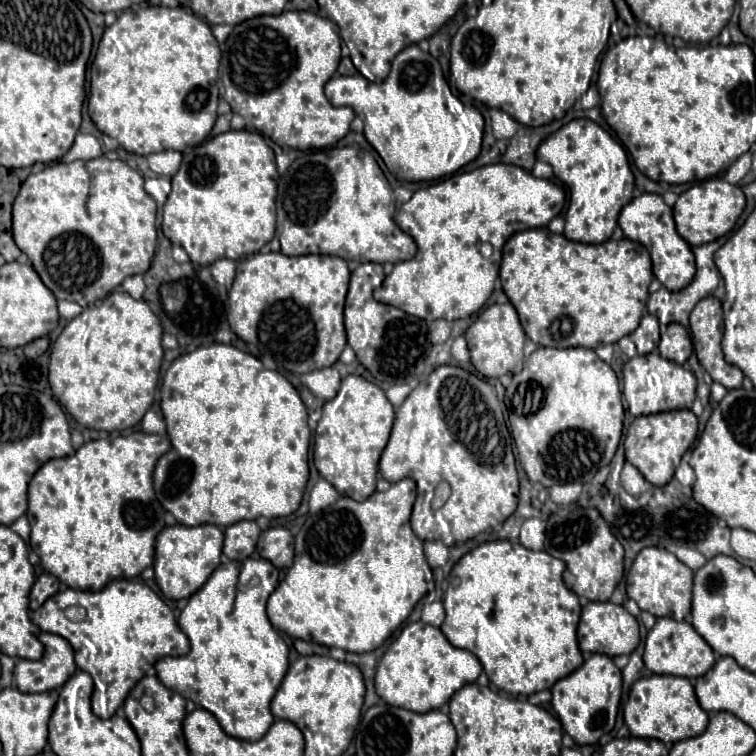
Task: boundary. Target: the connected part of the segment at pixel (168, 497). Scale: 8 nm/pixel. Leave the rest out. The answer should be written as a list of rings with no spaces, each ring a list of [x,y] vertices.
[[[210,344],[200,346],[194,352],[182,354],[172,362],[168,372],[164,374],[162,388],[160,388],[160,408],[164,414],[164,422],[171,448],[156,462],[154,468],[154,492],[160,504],[176,516],[176,520],[184,526],[198,526],[198,524],[216,524],[216,526],[228,526],[240,520],[256,520],[260,516],[264,518],[280,518],[289,516],[298,510],[302,502],[302,494],[308,482],[308,448],[312,439],[312,431],[308,426],[308,412],[304,402],[300,400],[296,388],[276,370],[268,370],[262,366],[262,362],[248,352],[242,352],[230,344]]]

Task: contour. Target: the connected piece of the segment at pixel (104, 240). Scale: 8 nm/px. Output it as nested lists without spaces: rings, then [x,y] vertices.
[[[106,156],[82,162],[82,160],[74,160],[74,162],[56,162],[46,166],[42,172],[38,174],[30,174],[26,178],[26,182],[20,188],[20,194],[16,196],[16,202],[12,207],[12,234],[16,246],[30,258],[34,270],[38,272],[40,280],[54,292],[54,296],[58,300],[72,300],[74,296],[82,294],[84,296],[84,304],[94,304],[96,300],[108,296],[108,292],[112,292],[116,286],[122,284],[122,280],[126,276],[134,276],[134,274],[144,274],[150,268],[150,260],[154,256],[154,244],[156,244],[156,204],[154,200],[146,194],[144,190],[144,178],[140,176],[138,170],[130,168],[126,162],[122,160],[108,160]]]

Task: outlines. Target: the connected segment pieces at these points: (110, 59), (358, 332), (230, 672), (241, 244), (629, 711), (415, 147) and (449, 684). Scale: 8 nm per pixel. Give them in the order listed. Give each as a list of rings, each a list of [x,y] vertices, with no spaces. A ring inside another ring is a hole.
[[[146,6],[140,10],[126,10],[122,12],[116,22],[112,26],[108,26],[102,34],[102,40],[98,44],[96,58],[92,62],[90,68],[90,93],[88,97],[88,112],[92,122],[96,124],[96,128],[100,132],[106,132],[110,138],[118,140],[118,144],[134,154],[140,156],[148,156],[154,152],[162,152],[162,150],[186,150],[190,146],[200,144],[202,140],[208,138],[208,134],[212,132],[212,126],[218,118],[216,108],[218,108],[218,66],[220,66],[220,46],[218,40],[212,34],[212,28],[200,20],[198,16],[185,8],[166,8],[166,6]]]
[[[368,262],[360,265],[352,272],[350,288],[348,288],[344,307],[344,326],[347,335],[347,344],[352,346],[358,360],[368,368],[374,378],[408,378],[412,366],[412,378],[416,376],[416,362],[426,352],[426,322],[410,316],[394,306],[382,304],[374,300],[373,291],[380,287],[384,281],[383,266],[378,263]]]
[[[248,558],[242,564],[220,564],[208,582],[190,596],[178,618],[178,626],[190,638],[190,652],[156,662],[156,674],[166,688],[212,712],[222,730],[240,740],[260,740],[268,732],[274,722],[270,700],[288,670],[288,646],[272,628],[266,613],[267,600],[276,584],[278,570],[268,560]],[[220,628],[228,630],[222,634]]]
[[[228,130],[224,134],[218,134],[206,142],[202,142],[200,146],[196,148],[190,148],[184,152],[184,160],[182,160],[182,166],[178,170],[176,176],[172,176],[172,192],[168,194],[166,203],[164,204],[164,220],[162,220],[162,232],[166,238],[170,238],[172,244],[180,244],[190,260],[194,264],[202,264],[210,270],[212,262],[218,260],[218,258],[230,258],[230,260],[238,260],[240,256],[244,254],[252,254],[252,252],[258,252],[264,244],[268,244],[275,235],[276,229],[276,197],[277,197],[277,178],[278,172],[276,172],[275,155],[272,152],[272,148],[266,144],[265,138],[262,138],[258,132],[248,132],[248,130]]]
[[[648,676],[634,682],[624,706],[624,722],[636,738],[656,738],[662,742],[680,742],[700,736],[708,726],[708,714],[700,708],[694,686],[680,676]]]
[[[416,44],[396,56],[386,80],[374,83],[364,76],[334,76],[326,82],[324,92],[332,106],[348,106],[362,118],[366,140],[401,183],[452,176],[480,154],[482,114],[474,106],[462,104],[452,93],[440,62]]]
[[[412,622],[400,630],[396,640],[384,652],[376,672],[376,692],[390,706],[400,706],[412,712],[430,712],[446,704],[462,686],[476,682],[480,672],[480,660],[468,650],[454,648],[440,628]]]

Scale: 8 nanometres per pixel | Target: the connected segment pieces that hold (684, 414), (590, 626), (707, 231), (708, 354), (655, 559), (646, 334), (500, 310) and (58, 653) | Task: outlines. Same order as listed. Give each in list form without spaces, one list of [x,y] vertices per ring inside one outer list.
[[[684,408],[684,410],[638,416],[626,432],[624,440],[626,460],[634,464],[650,484],[664,486],[674,476],[674,470],[678,468],[682,454],[692,446],[696,436],[698,436],[698,418],[692,410]]]
[[[588,602],[582,608],[582,618],[578,626],[578,646],[582,652],[592,654],[606,654],[610,658],[632,654],[632,650],[640,642],[638,620],[626,612],[624,606],[616,606],[612,602]]]
[[[710,178],[710,180],[696,182],[686,192],[682,192],[674,204],[676,230],[690,246],[708,244],[720,236],[728,234],[734,228],[740,214],[744,212],[744,206],[746,206],[746,200],[738,186],[728,184],[722,178]]]
[[[706,296],[696,304],[690,314],[690,330],[696,356],[704,370],[712,376],[714,382],[720,382],[724,388],[740,388],[744,374],[740,368],[728,364],[722,352],[722,304],[714,296]]]
[[[644,548],[626,576],[627,597],[632,598],[640,610],[646,610],[656,618],[672,616],[674,620],[684,620],[692,606],[693,578],[694,572],[686,564],[680,564],[674,554],[664,548]]]
[[[646,314],[640,322],[640,326],[630,334],[632,342],[636,344],[638,354],[648,354],[658,346],[660,340],[659,322],[656,316]]]
[[[510,302],[492,304],[474,320],[474,324],[466,330],[466,342],[470,350],[470,360],[474,368],[486,378],[500,378],[508,372],[520,370],[524,360],[524,342],[526,334],[520,326],[518,314]]]
[[[42,632],[40,642],[46,646],[40,660],[20,660],[14,668],[14,682],[20,692],[48,692],[62,686],[74,672],[74,650],[62,636]]]

